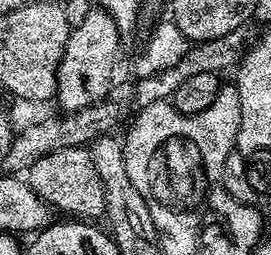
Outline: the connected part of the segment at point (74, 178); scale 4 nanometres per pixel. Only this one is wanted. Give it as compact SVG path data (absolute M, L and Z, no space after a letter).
M87 147L54 150L38 158L26 171L26 181L57 213L65 212L68 218L98 218L104 216L104 187L94 170L92 153Z

